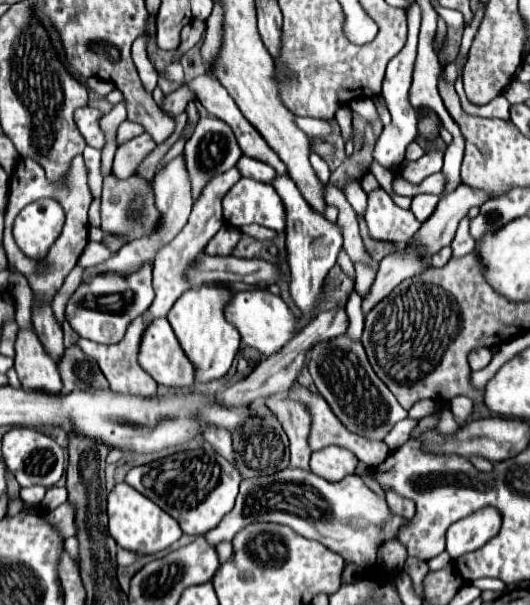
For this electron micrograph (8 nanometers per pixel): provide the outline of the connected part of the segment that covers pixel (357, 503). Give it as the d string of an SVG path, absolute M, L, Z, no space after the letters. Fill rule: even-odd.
M284 469L274 475L260 475L258 479L244 479L240 483L240 493L236 497L234 509L204 537L210 545L220 541L232 541L232 537L250 523L272 521L292 527L306 539L320 541L330 551L338 553L346 563L356 563L360 567L372 567L378 549L398 537L398 531L408 525L404 517L394 515L388 509L384 497L374 493L364 485L364 481L352 473L338 483L330 483L314 473L304 473L302 469Z

